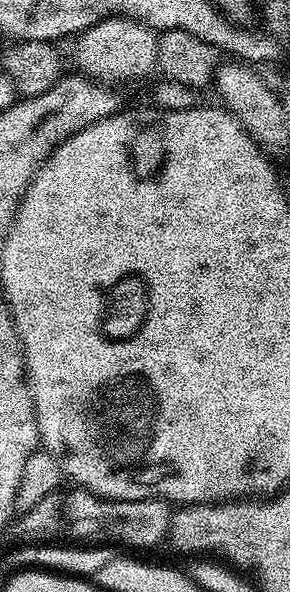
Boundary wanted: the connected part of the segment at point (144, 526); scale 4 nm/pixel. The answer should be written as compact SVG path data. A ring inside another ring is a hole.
M73 486L72 492L64 495L64 517L69 528L77 527L84 535L105 535L113 544L125 543L128 547L156 547L168 538L168 526L172 520L173 508L162 499L143 499L142 501L118 501L104 499L84 487Z

